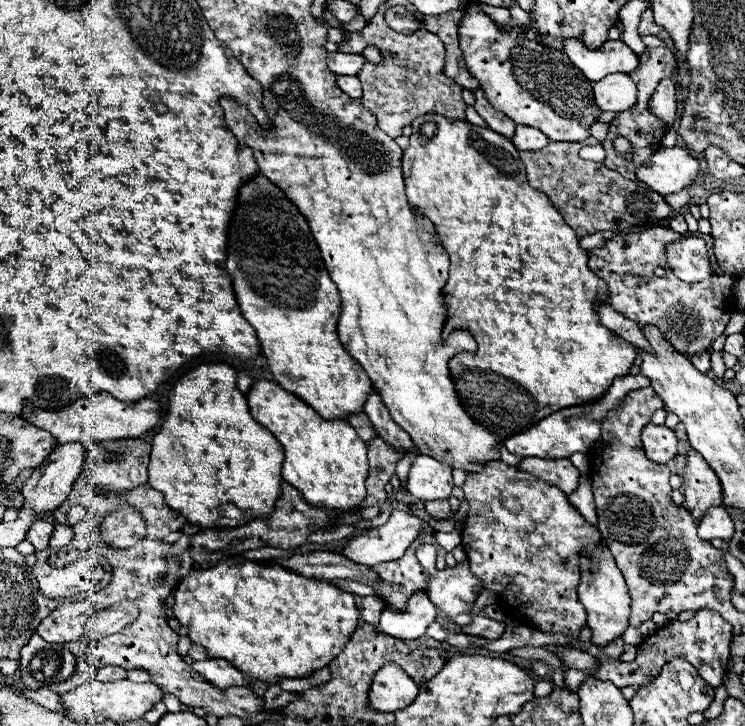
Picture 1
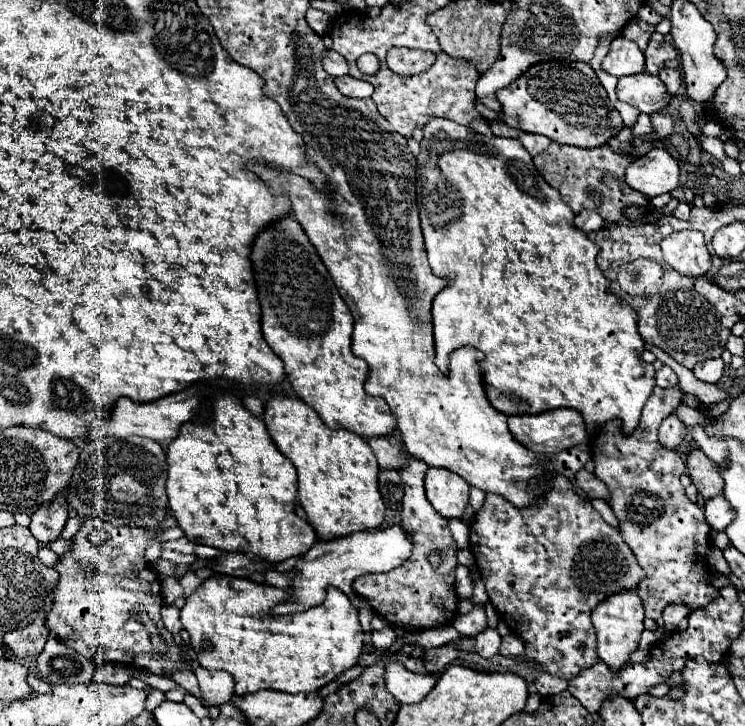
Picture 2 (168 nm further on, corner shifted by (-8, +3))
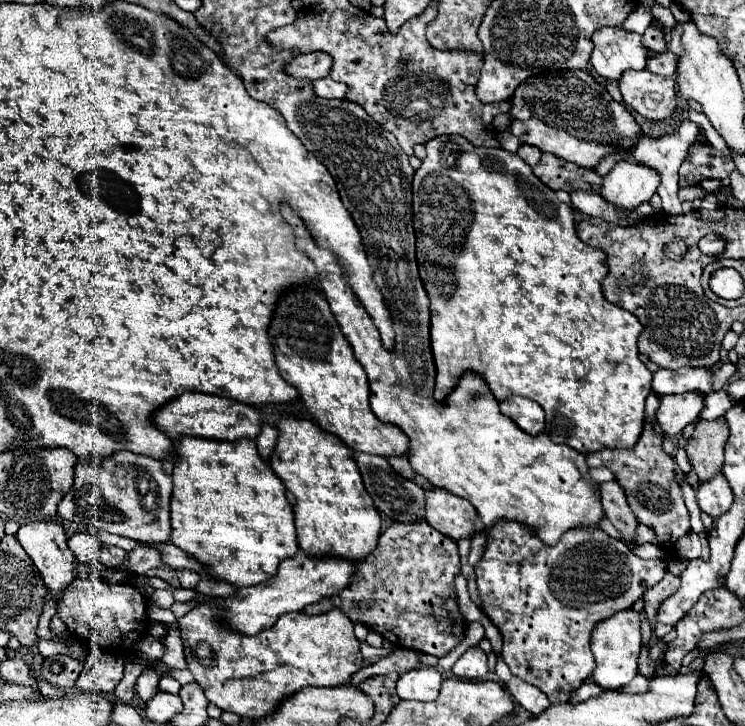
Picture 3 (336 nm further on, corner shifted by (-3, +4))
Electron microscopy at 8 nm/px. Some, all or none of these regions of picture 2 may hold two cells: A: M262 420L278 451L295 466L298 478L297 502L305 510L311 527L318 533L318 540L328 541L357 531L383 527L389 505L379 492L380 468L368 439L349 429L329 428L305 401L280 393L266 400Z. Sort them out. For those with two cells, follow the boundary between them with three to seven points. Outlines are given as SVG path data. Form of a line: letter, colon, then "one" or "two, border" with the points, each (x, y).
A: one

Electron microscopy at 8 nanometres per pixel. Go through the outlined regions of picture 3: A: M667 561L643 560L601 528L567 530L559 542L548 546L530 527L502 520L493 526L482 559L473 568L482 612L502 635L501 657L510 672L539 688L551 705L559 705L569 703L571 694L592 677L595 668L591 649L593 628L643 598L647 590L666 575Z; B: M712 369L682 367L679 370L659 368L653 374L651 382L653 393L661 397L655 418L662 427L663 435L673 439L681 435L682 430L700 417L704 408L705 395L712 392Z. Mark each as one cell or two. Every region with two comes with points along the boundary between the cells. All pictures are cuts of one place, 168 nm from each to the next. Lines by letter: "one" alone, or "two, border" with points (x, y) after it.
A: one
B: two, border (704, 395), (699, 390), (689, 390), (683, 393), (670, 393), (661, 397)

